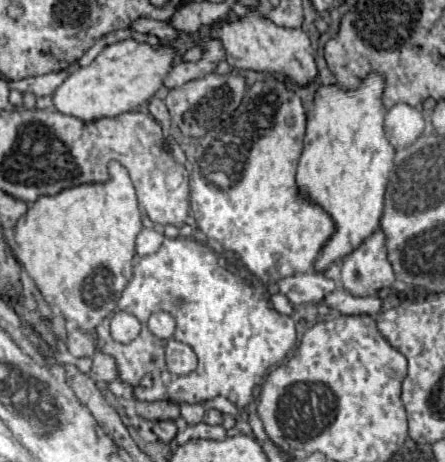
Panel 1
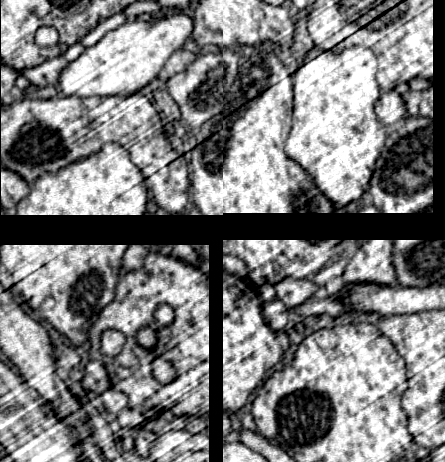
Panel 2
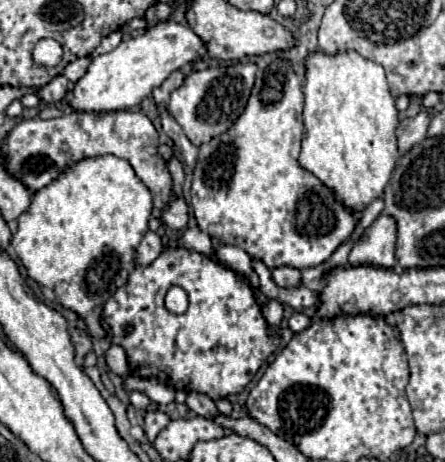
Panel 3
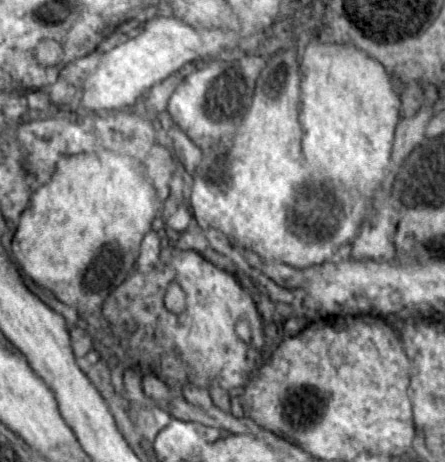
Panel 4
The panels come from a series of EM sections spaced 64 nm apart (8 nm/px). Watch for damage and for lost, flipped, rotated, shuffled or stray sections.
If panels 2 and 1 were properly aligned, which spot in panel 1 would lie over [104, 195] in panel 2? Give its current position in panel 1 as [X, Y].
[104, 211]

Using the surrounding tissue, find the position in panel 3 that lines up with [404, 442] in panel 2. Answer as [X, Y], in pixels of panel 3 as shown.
[405, 434]

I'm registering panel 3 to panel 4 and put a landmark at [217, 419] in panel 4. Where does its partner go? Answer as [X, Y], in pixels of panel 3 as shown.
[217, 419]

